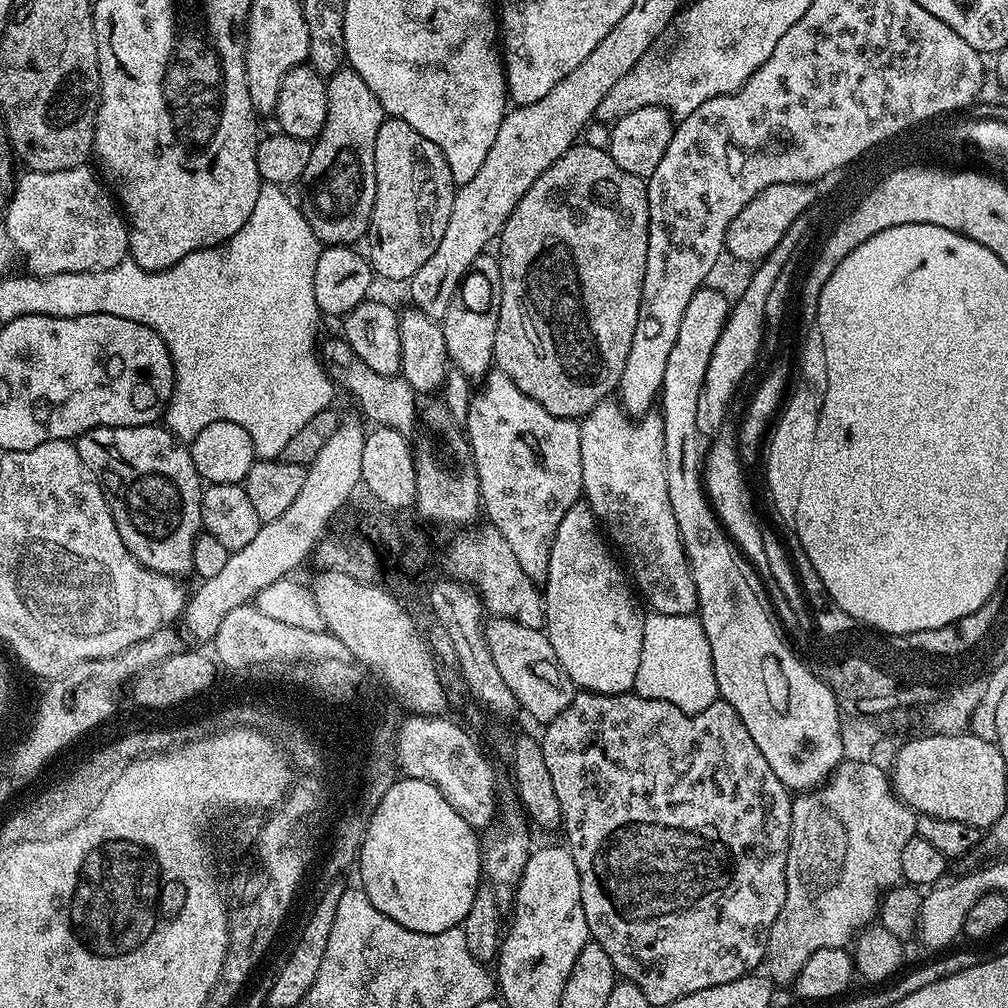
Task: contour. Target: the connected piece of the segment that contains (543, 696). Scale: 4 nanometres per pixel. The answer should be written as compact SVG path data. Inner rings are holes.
M492 616L484 625L484 637L490 646L490 658L494 658L494 666L498 666L498 674L502 674L502 682L510 686L517 705L524 708L546 725L576 697L577 686L566 674L562 662L558 662L558 654L554 654L554 646L550 646L547 635L539 628L522 626L510 618Z

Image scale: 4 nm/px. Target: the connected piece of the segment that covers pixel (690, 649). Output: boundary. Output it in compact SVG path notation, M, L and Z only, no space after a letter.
M649 611L644 616L642 658L634 685L636 695L670 702L684 712L706 710L719 697L718 682L714 678L714 662L706 630L695 615L662 614Z

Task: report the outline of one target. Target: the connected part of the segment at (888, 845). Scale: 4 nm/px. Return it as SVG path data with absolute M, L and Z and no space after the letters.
M841 760L840 765L832 771L831 776L829 776L820 787L801 791L799 795L793 799L790 846L786 854L786 902L782 902L782 910L778 914L774 926L770 926L770 934L766 942L766 954L764 955L766 961L766 975L768 979L772 981L773 985L791 985L793 981L795 981L796 975L806 966L810 954L818 954L818 950L826 950L827 948L843 948L851 945L856 933L869 927L869 925L877 919L877 897L885 890L895 888L901 883L902 850L906 847L906 842L910 842L910 838L916 835L917 817L917 813L913 812L907 804L903 804L903 802L894 795L889 773L883 768L871 765L870 762L862 762L861 760Z

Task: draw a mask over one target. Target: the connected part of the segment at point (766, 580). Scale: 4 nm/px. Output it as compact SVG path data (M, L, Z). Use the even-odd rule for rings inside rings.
M725 422L715 433L712 449L707 449L706 459L702 464L704 486L709 500L712 502L716 515L720 517L720 523L724 531L736 541L744 557L752 564L759 573L760 583L764 586L766 599L774 609L775 615L781 621L796 620L794 610L790 610L790 602L786 602L786 594L782 594L782 586L770 574L770 562L766 562L766 546L762 546L762 528L756 525L756 516L752 513L752 496L748 493L748 484L744 481L745 465L740 459L740 446L738 443L738 428L735 423ZM744 467L744 468L743 468ZM780 616L781 617L780 617Z

